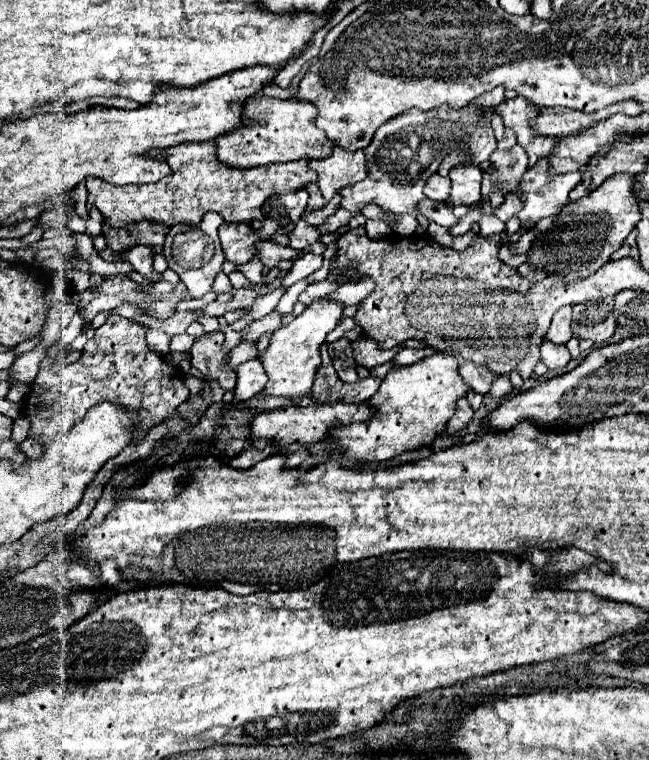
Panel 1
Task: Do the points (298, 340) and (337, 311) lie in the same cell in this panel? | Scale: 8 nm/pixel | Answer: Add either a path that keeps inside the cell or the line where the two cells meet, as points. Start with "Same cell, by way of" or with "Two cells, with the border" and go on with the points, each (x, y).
Same cell, by way of (317, 322)

